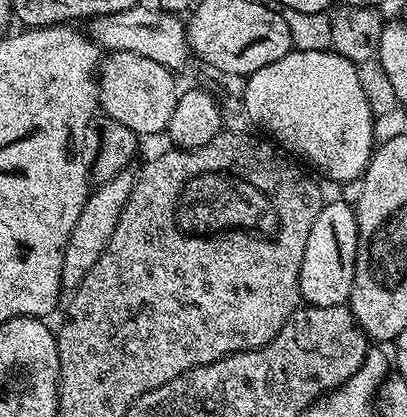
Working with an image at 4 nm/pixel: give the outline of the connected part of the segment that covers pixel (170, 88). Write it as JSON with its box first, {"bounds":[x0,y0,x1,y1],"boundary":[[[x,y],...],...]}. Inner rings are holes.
{"bounds":[97,52,180,137],"boundary":[[[112,52],[102,57],[97,68],[97,104],[107,120],[121,122],[129,126],[136,137],[155,136],[166,133],[169,118],[177,110],[180,85],[175,85],[176,73],[170,68],[153,62],[151,58],[141,58],[132,52]]]}

